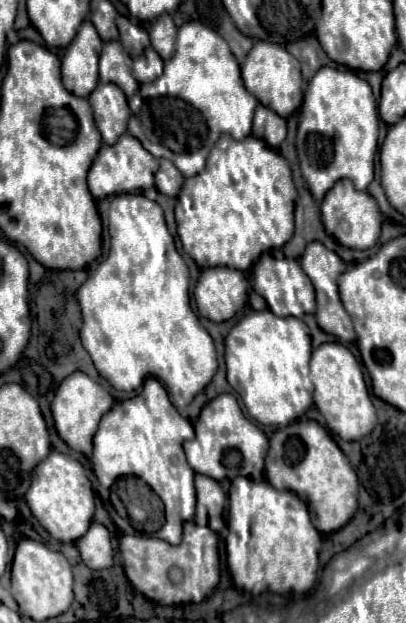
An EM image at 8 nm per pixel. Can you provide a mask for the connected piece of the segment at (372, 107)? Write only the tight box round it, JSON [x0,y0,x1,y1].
[297,66,379,202]

